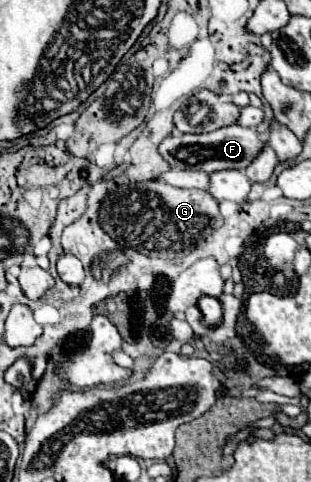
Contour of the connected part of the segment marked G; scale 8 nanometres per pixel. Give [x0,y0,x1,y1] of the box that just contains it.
[99,180,219,258]

